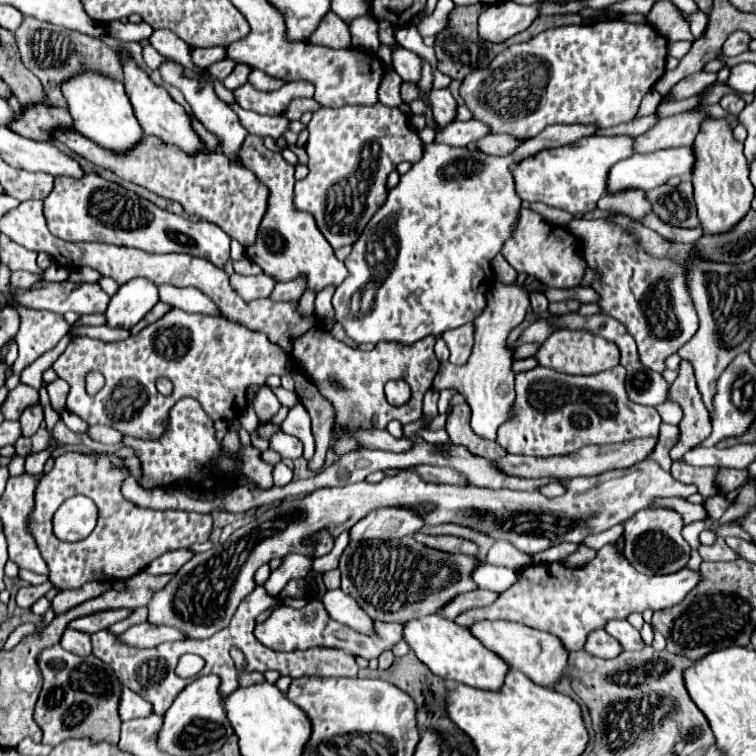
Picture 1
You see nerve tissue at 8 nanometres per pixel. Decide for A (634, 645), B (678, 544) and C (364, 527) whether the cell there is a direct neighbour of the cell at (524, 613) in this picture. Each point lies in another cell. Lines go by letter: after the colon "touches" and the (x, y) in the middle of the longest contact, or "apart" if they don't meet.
A: touches (613, 620)
B: touches (646, 573)
C: apart

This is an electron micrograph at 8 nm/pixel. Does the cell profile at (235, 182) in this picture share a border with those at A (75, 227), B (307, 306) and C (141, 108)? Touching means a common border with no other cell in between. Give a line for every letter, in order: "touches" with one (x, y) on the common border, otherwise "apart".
A: touches (209, 221)
B: apart
C: touches (176, 146)

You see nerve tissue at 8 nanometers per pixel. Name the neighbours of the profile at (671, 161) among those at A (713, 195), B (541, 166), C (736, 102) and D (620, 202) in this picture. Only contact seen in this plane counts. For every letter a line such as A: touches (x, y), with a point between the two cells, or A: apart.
A: touches (695, 162)
B: touches (612, 167)
C: apart
D: touches (628, 188)

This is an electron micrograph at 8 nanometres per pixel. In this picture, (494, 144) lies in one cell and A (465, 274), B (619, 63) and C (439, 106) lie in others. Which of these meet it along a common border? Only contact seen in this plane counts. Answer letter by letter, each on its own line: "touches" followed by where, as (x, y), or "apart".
A: touches (497, 154)
B: touches (510, 134)
C: apart

